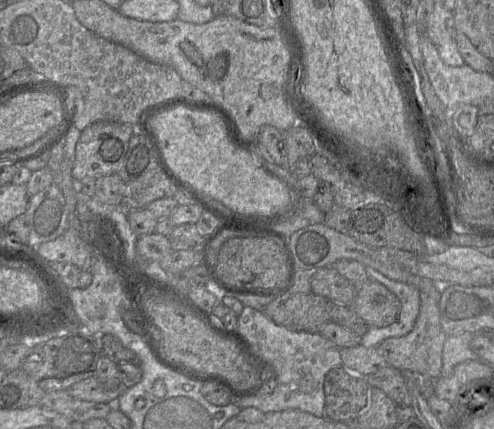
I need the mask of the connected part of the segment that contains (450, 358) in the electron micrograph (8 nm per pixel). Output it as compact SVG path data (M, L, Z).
M470 332L447 336L443 346L440 377L449 376L454 367L464 361L478 359L470 347L473 336L474 333Z

